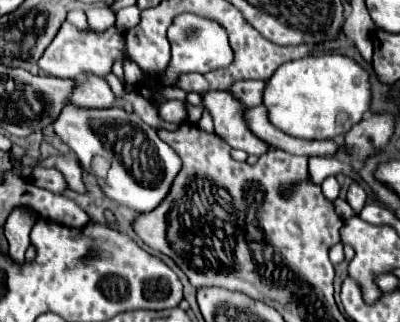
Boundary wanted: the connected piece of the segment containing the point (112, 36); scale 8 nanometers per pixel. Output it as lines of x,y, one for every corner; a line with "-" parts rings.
65,21
63,27
59,29
59,33
55,35
55,39
51,41
51,45
45,49
45,53
37,65
41,67
43,73
47,73
51,77
61,77
61,79
79,79
83,75
107,77
111,73
111,67
117,61
117,57
123,59
125,53
127,53
125,37
117,27
97,33
93,29
77,29
75,25

